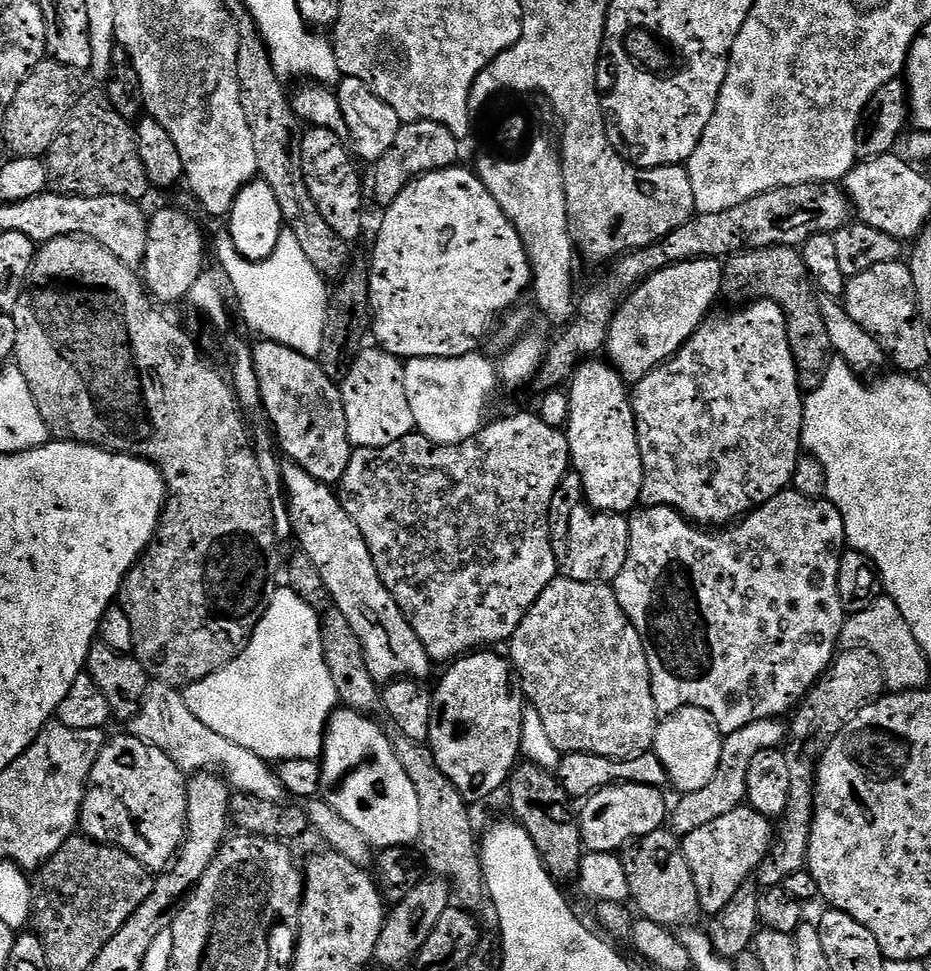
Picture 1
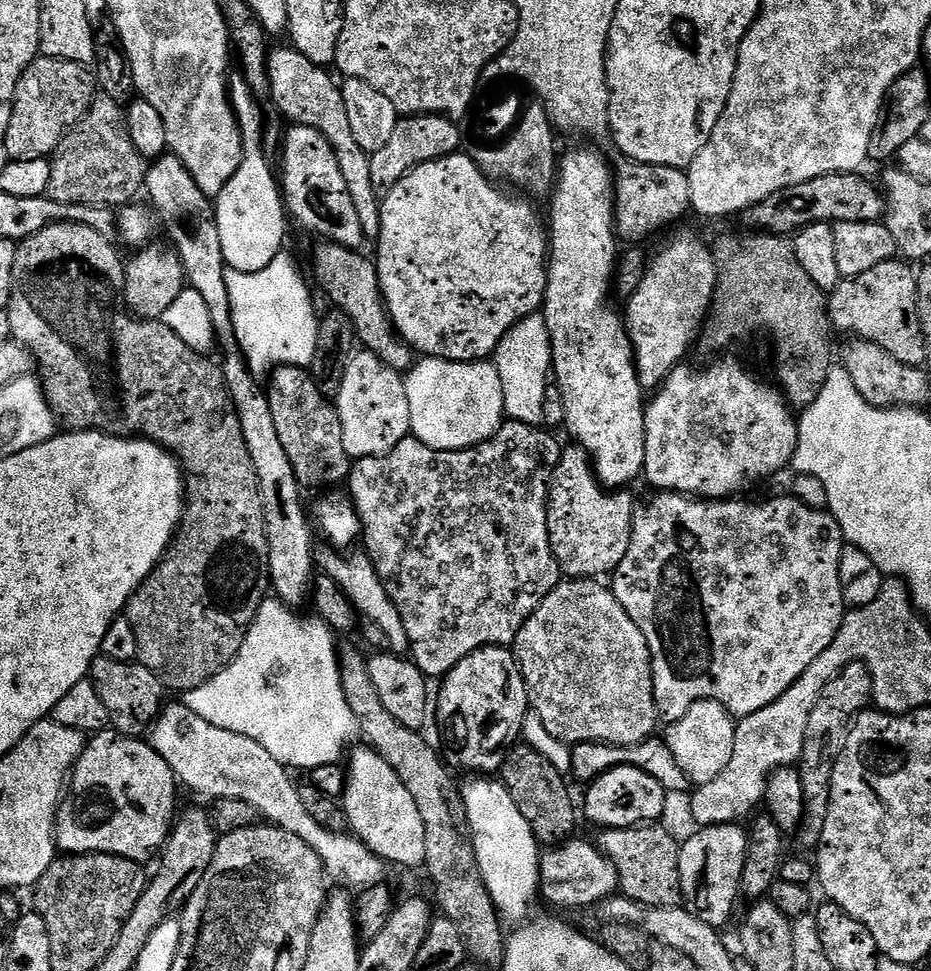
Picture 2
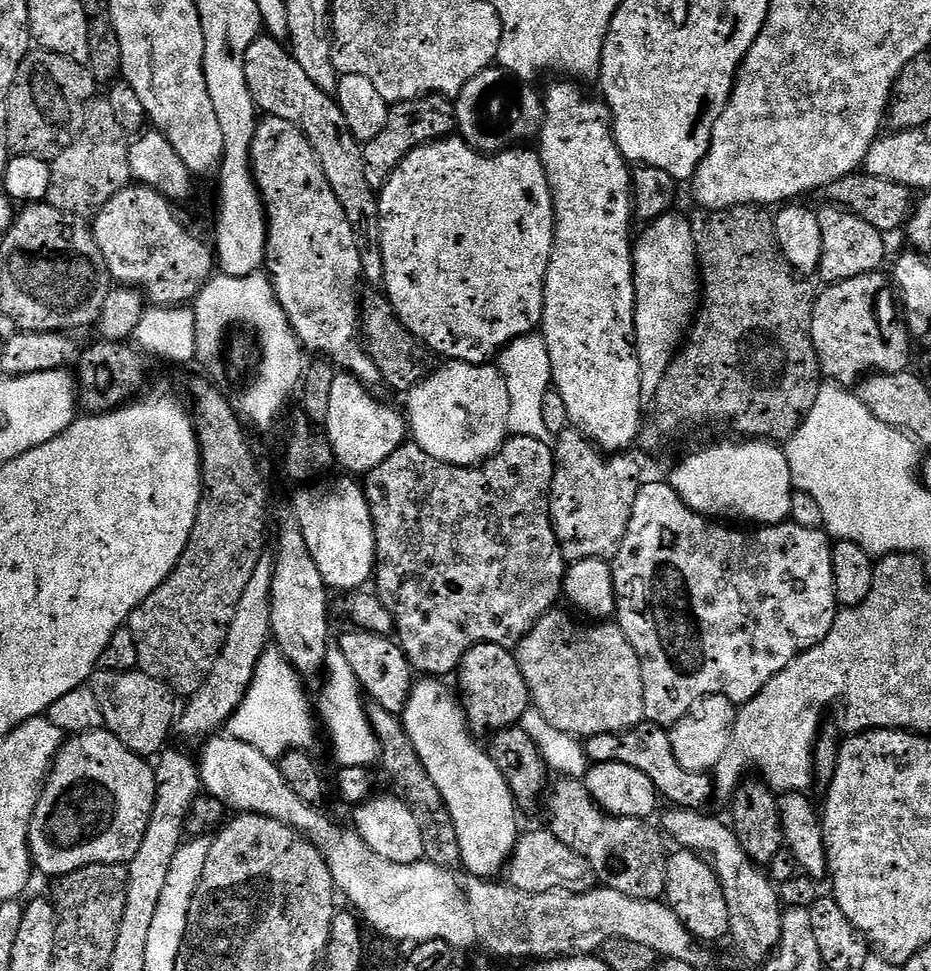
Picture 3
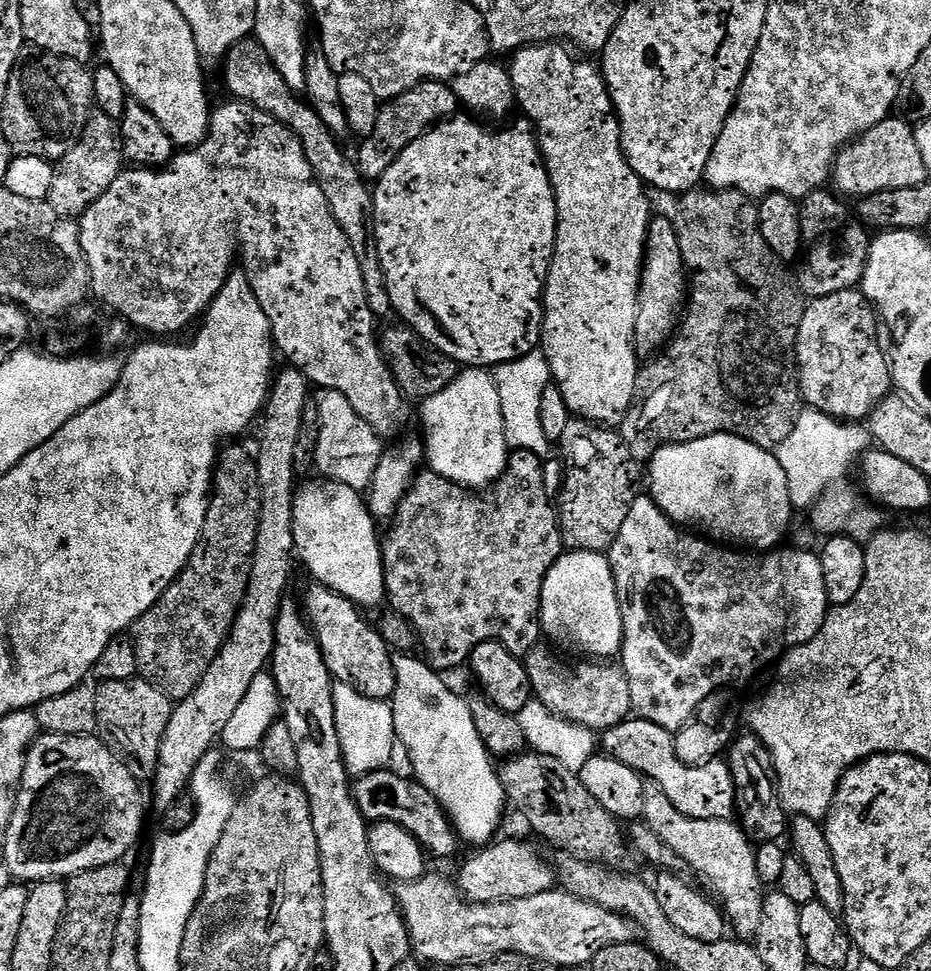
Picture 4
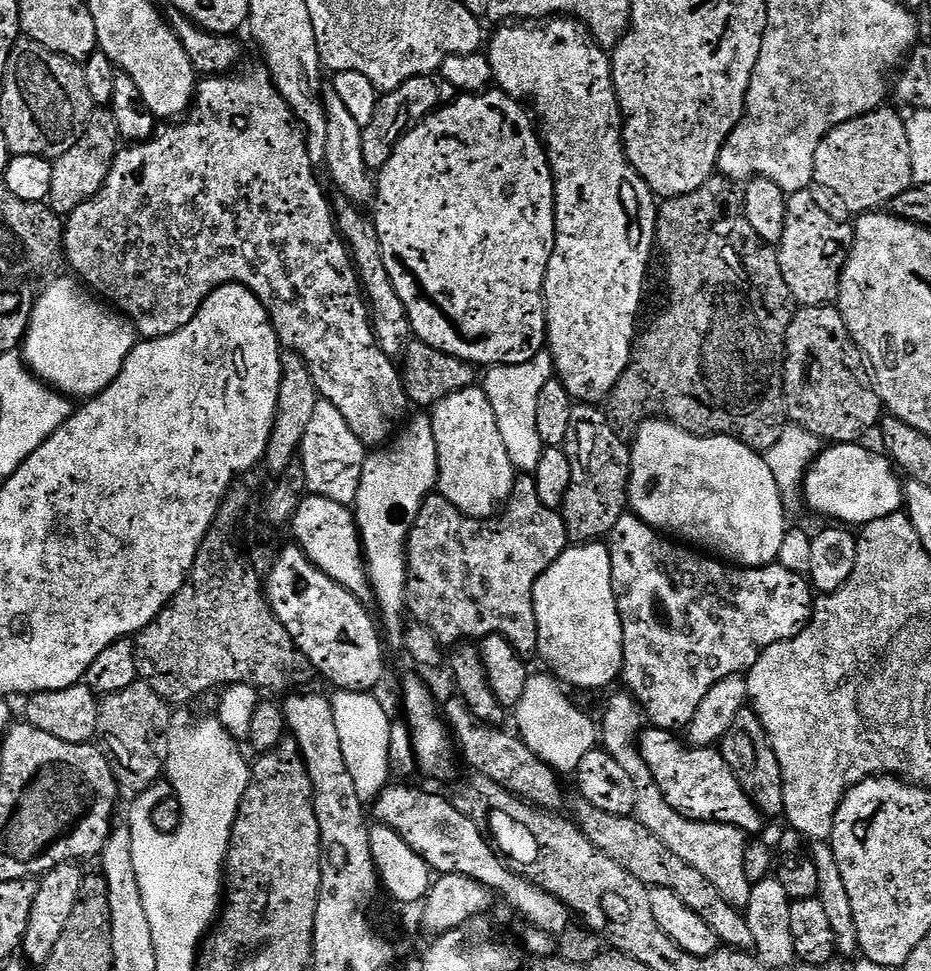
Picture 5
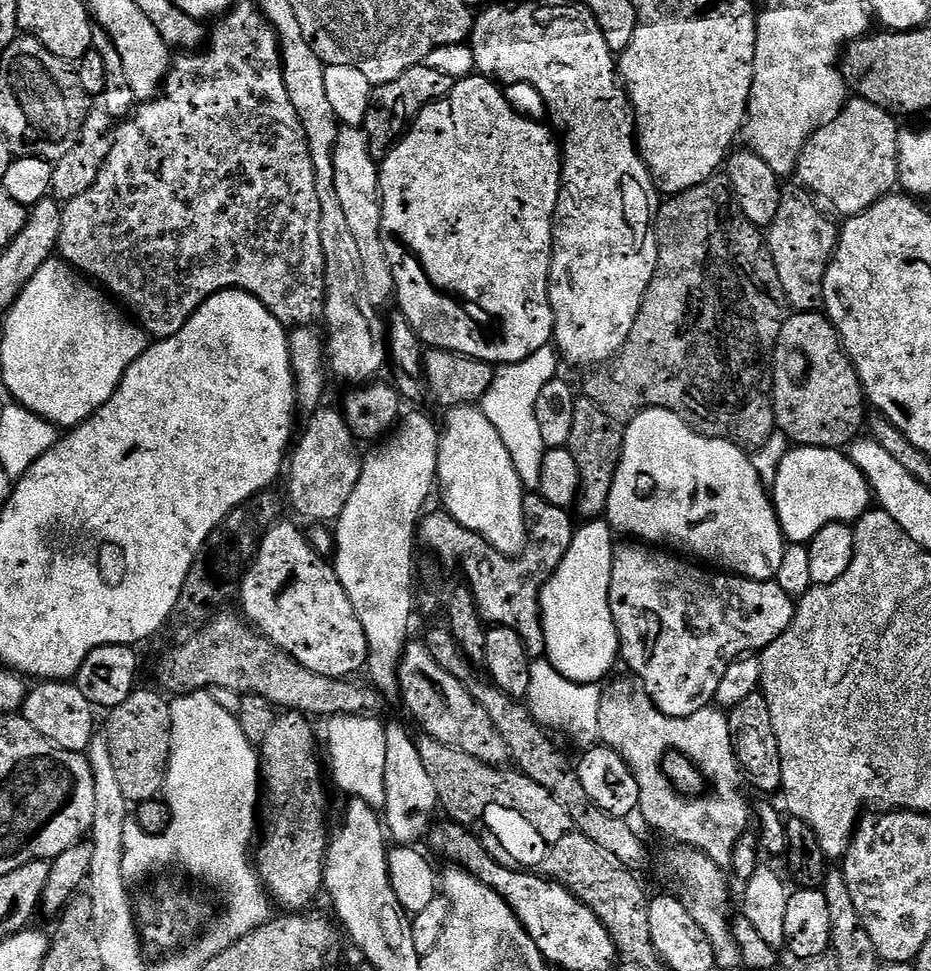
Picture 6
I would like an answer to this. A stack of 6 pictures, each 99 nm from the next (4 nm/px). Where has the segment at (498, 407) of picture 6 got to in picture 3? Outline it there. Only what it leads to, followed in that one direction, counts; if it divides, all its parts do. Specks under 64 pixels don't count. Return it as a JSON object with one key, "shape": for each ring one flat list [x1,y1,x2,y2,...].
{"shape":[[539,334,520,336,505,346,498,357,498,367,506,382,506,390,510,398,508,411,508,431,512,436,525,436,538,440,551,441,554,433,546,430,546,422,542,419,542,398,552,388,552,371,550,370,550,354,546,350,544,337]]}

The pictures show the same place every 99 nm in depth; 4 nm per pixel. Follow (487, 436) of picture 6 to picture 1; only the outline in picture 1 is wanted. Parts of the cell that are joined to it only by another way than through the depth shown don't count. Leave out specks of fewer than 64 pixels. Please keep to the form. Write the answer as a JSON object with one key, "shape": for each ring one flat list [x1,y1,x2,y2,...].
{"shape":[[484,354,458,358,418,358,405,363,406,398,414,414,415,431,434,444,461,444,484,427,488,399,498,385,498,368]]}

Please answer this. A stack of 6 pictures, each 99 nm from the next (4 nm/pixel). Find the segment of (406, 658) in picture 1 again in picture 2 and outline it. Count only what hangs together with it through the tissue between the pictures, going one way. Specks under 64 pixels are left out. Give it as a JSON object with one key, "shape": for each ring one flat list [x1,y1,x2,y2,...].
{"shape":[[336,550,329,551,317,551,314,556,315,563,323,575,334,578,338,582,338,586,344,591,346,598,356,608,359,631,361,633,364,631,364,636,373,644,373,649,393,652,396,656,405,655,409,651,410,645,406,626,402,622,402,614,398,610,398,606,394,606,384,581,376,573,376,567,373,566,372,561,360,550,356,550,357,552,353,556,346,556,350,554,341,554]]}

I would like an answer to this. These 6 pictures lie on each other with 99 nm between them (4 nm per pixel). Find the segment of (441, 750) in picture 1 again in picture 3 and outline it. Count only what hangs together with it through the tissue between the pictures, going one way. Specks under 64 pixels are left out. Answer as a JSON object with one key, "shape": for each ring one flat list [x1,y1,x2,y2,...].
{"shape":[[479,644,471,648,460,663,459,676,458,696,473,733,513,727,530,707,526,678,518,670,515,655,502,644]]}

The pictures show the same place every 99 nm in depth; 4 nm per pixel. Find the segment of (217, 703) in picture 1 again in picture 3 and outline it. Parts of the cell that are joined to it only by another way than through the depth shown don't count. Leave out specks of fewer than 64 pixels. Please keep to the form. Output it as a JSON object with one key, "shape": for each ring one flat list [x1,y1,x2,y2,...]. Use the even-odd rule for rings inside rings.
{"shape":[[338,646,329,647,328,663,326,665,326,677,324,693,320,696,320,716,328,727,328,736,332,739,332,752,336,755,337,765,340,768,346,766,362,766,368,768,380,759,380,744,374,730,368,721,368,710,365,697,354,670,350,670,350,664,346,662,346,656],[269,647,254,670,246,698,242,698,238,710,227,722,227,735,254,746,254,750,260,750,274,761,279,761,285,752,294,748,308,746,312,740,312,708,300,683,300,673,288,663,279,648]]}

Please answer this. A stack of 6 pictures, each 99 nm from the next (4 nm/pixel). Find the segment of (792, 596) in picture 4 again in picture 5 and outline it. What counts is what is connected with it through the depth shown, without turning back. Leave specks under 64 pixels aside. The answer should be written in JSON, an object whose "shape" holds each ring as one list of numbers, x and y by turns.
{"shape":[[635,514,618,518,618,526,614,526,606,543,624,631,622,680,628,683,627,691,636,697,645,717,655,727,687,729,710,686,722,682,722,678,747,673,766,649,794,638,812,620,811,583,801,573,786,570,779,562,767,564,765,568,733,566,657,532]]}

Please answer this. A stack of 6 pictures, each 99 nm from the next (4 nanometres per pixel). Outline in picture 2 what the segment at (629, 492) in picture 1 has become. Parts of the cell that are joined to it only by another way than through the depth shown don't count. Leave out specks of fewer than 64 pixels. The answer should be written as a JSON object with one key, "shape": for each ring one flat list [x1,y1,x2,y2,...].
{"shape":[[576,148,573,152,568,152,559,157,558,160,558,183,554,188,552,204,552,220,550,216,550,255,548,257,548,285,544,295,542,305,542,315,546,322,550,334,552,335,552,367,554,369,554,384,562,394,564,405,568,411,566,428,572,431,571,439,588,452,588,458,596,469,596,478,609,490,620,490,631,480,640,480,644,470,644,455,646,454,646,442,644,441,644,410,646,407,646,392,641,388,636,373,636,361,632,359,632,343,628,337,628,330,625,321,608,305,608,292,614,288,614,273,618,263,618,251,616,252,616,240,618,233,616,230,616,194,614,191,614,172,604,161,604,156,600,152,595,152,592,148]]}

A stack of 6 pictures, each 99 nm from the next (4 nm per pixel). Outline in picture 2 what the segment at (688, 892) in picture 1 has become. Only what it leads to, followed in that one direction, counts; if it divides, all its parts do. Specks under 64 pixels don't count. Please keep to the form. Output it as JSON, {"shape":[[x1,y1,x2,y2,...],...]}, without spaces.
{"shape":[[660,826,638,828,605,828,599,833,598,847,614,862,620,879,619,891,645,908,675,908,681,903,680,844]]}

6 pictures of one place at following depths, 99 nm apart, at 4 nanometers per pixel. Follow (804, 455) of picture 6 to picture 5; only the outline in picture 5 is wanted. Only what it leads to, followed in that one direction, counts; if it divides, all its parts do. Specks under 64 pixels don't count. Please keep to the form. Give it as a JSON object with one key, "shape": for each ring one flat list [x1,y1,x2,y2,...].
{"shape":[[860,442,833,444,821,451,804,475,804,502,809,509,844,526,863,526,905,507,901,473,883,451,871,452,864,446]]}

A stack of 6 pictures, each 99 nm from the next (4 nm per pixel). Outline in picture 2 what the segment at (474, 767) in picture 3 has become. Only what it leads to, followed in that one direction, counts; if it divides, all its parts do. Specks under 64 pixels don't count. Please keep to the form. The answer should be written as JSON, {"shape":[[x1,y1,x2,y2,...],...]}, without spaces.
{"shape":[[472,778,462,788,468,835,476,852,477,866,485,880,486,890,505,921,524,920,536,896,541,895,541,845,530,830,530,822,522,818,522,810,514,806,508,789,496,778]]}

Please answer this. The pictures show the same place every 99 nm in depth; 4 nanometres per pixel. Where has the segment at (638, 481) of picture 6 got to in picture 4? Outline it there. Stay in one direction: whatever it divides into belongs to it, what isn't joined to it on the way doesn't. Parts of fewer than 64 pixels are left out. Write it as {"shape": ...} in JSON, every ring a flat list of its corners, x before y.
{"shape":[[704,436,685,444,667,444,652,455,646,468,646,484,647,480,652,487,652,501,674,523,688,530,699,530,713,541,728,546,772,550,783,541,780,540,783,536,785,539,789,535,792,527,794,509,790,486,786,486,786,470,782,470,775,451,759,448,737,436]]}

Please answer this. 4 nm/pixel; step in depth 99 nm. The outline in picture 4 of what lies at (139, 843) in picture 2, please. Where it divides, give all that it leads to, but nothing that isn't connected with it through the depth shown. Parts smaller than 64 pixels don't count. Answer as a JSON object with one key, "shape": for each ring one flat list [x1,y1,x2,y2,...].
{"shape":[[41,734,36,737,28,750,28,758,20,792,16,796,14,814,10,818,10,826,6,830,6,846,2,850,2,862,8,867,9,877,20,882,39,882,42,880,55,880,57,878,71,878,80,872,94,870,102,866,121,863,125,859,124,855,135,846,140,840,140,831,144,828,144,796,140,793,141,781,137,780,135,774,128,769,127,763,119,755,116,756,99,740,99,735,91,736,54,736,51,734]]}

